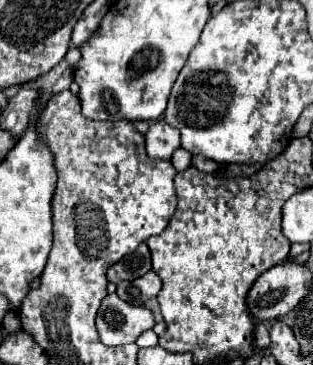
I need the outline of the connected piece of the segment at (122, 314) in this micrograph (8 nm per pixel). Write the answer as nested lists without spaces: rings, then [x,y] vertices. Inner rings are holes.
[[[108,294],[96,316],[100,340],[106,346],[136,342],[136,338],[154,326],[154,316],[144,306],[132,306],[116,294]]]

